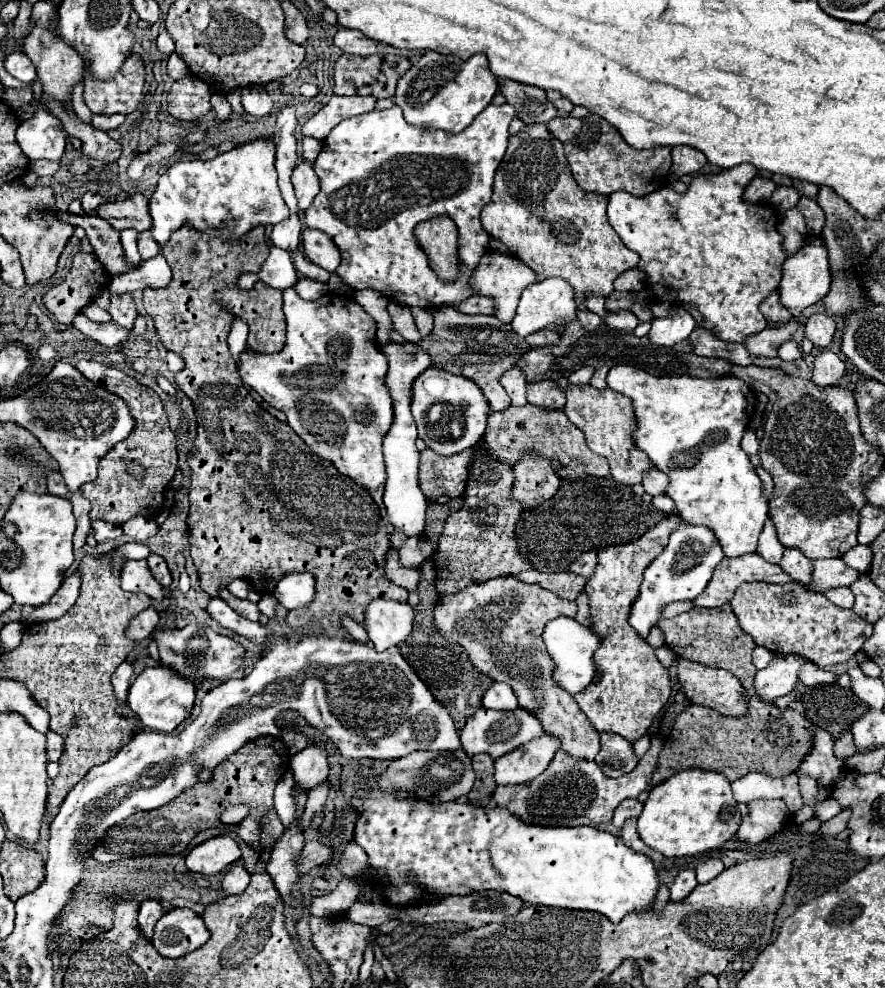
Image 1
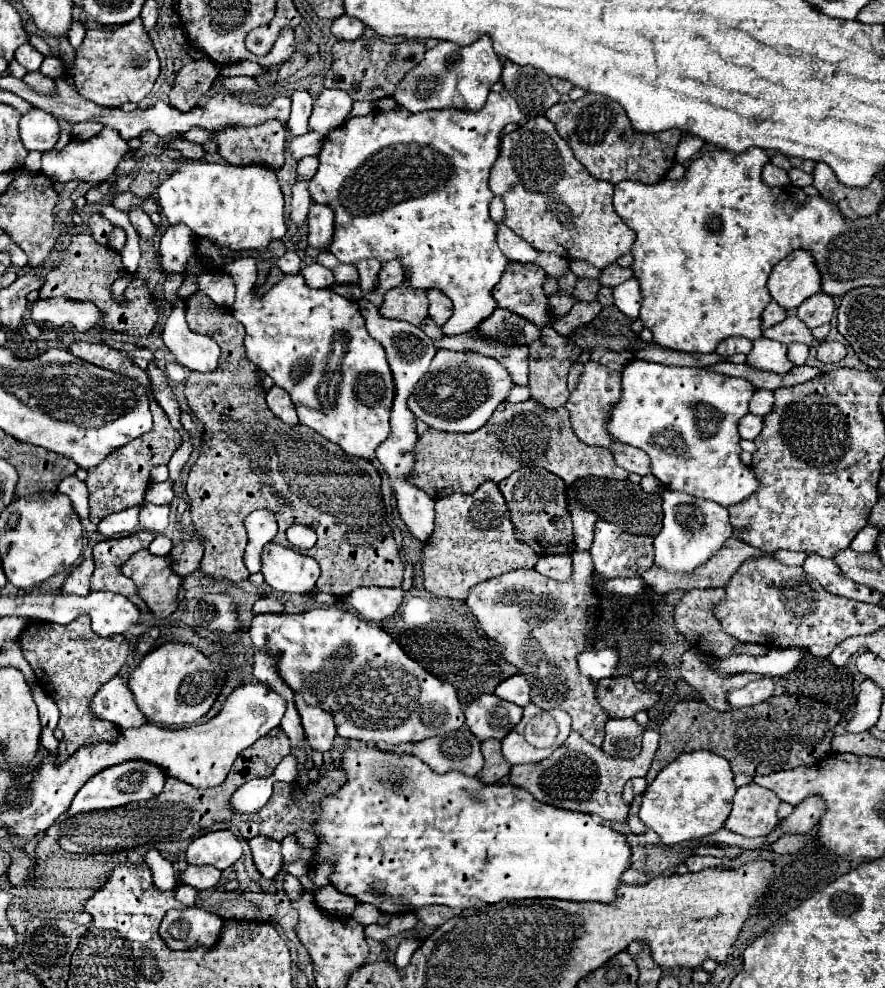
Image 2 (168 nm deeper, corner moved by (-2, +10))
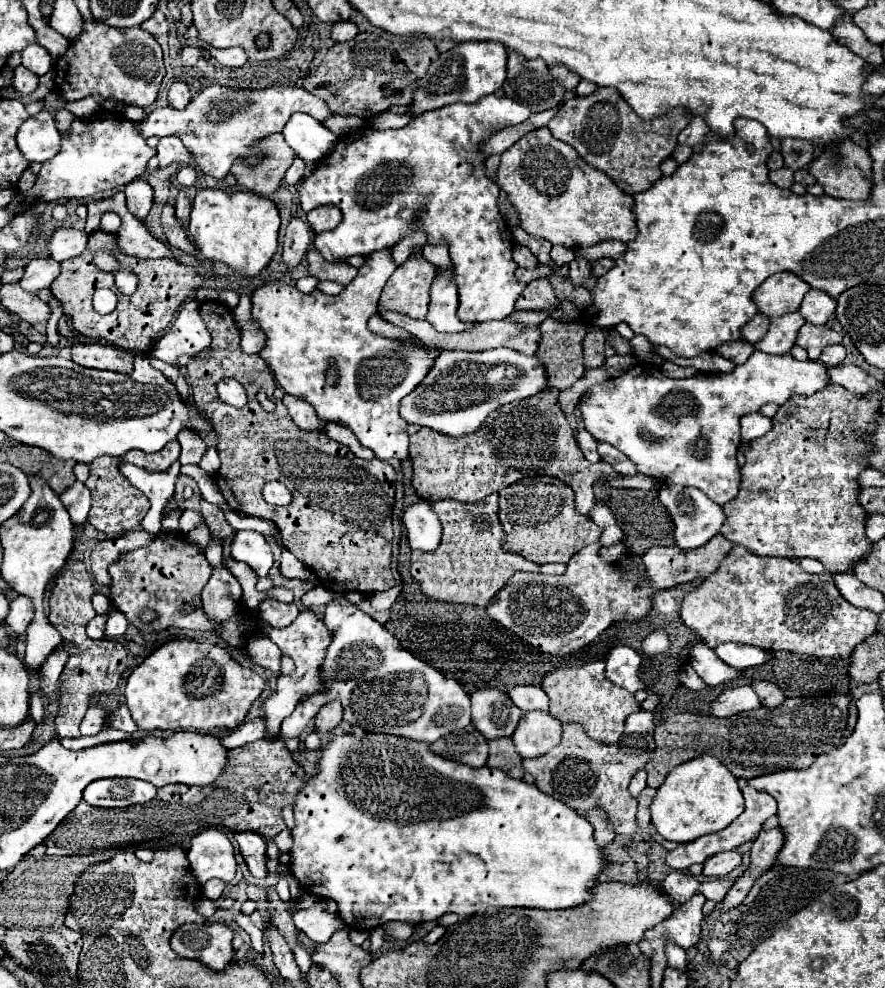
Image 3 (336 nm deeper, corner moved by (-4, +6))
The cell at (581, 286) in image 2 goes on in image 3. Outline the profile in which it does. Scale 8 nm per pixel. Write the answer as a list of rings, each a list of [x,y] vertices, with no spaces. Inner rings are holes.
[[[576,256],[576,258],[568,264],[568,268],[570,268],[568,276],[570,276],[570,280],[572,280],[574,286],[580,286],[580,284],[584,282],[584,278],[590,276],[590,262],[588,262],[586,258],[582,258],[582,256]]]

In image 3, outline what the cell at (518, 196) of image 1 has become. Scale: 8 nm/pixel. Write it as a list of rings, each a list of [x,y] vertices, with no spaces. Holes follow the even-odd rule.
[[[536,128],[534,132],[524,134],[510,150],[500,156],[498,168],[498,186],[508,194],[508,200],[520,214],[522,230],[532,236],[546,238],[550,244],[562,244],[568,248],[576,246],[592,246],[606,238],[630,242],[636,238],[636,220],[634,220],[634,198],[626,194],[620,186],[616,186],[604,172],[598,172],[590,164],[586,164],[578,152],[556,140],[548,128]]]

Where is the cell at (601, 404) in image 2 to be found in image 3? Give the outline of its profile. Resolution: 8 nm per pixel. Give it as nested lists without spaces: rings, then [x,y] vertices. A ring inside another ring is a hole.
[[[582,426],[578,428],[578,446],[580,446],[582,454],[586,456],[586,460],[590,460],[590,462],[598,462],[598,460],[600,460],[598,452],[596,452],[598,442],[596,442],[596,440],[594,440]]]

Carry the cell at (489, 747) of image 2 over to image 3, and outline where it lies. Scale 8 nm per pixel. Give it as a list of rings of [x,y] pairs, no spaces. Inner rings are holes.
[[[512,738],[490,740],[490,756],[488,756],[486,766],[490,766],[490,768],[502,768],[512,778],[522,778],[524,776],[522,756],[516,752]]]

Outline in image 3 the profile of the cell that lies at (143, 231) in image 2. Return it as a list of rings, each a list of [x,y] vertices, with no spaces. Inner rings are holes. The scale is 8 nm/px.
[[[138,178],[134,182],[130,182],[126,186],[126,200],[128,200],[128,208],[130,212],[138,218],[138,220],[144,220],[154,204],[154,190],[150,186],[148,180],[144,178]]]

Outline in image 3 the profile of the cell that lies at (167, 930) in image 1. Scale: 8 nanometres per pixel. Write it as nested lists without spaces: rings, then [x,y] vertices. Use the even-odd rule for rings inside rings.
[[[184,924],[170,940],[174,952],[220,972],[232,960],[232,930],[222,924]]]

